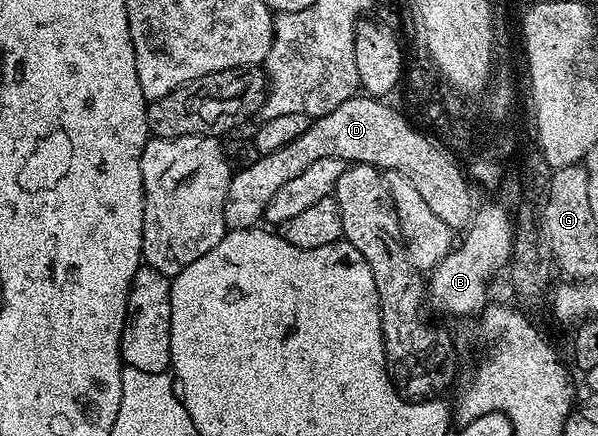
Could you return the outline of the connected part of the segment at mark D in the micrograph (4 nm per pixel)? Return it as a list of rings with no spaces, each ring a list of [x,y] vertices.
[[[365,93],[353,95],[348,101],[344,101],[344,105],[336,105],[336,109],[332,109],[332,113],[317,116],[311,122],[310,127],[304,129],[304,133],[300,133],[300,137],[296,137],[296,141],[288,141],[288,145],[284,145],[284,149],[276,149],[276,153],[258,155],[255,163],[248,164],[243,171],[235,170],[230,176],[228,197],[224,201],[224,221],[227,228],[231,231],[239,231],[245,227],[261,224],[268,209],[268,201],[272,201],[272,197],[276,197],[277,191],[286,182],[292,181],[292,177],[304,173],[304,169],[308,169],[308,165],[312,165],[324,157],[344,159],[347,164],[367,163],[383,172],[400,173],[404,177],[408,177],[408,181],[412,181],[412,185],[416,185],[416,189],[420,189],[420,197],[424,197],[424,202],[432,208],[432,213],[436,213],[436,217],[440,217],[440,221],[444,221],[444,225],[448,225],[452,229],[469,228],[476,210],[476,202],[474,203],[474,195],[470,192],[472,183],[463,164],[461,167],[454,160],[456,155],[451,148],[435,141],[425,130],[415,126],[399,108],[398,111],[394,107],[389,107],[381,98],[371,97]]]

